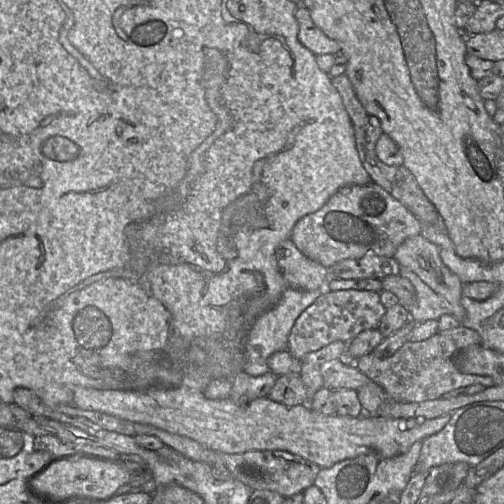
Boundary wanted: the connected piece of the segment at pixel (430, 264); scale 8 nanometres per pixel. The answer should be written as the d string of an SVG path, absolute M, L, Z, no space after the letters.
M421 234L406 239L396 250L394 259L416 273L452 307L452 315L459 321L465 318L462 305L463 283L443 263L439 247Z

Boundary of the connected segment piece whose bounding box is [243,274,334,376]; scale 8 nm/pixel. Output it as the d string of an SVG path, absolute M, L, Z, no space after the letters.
M328 275L328 281L324 283L317 290L306 291L294 288L287 288L279 302L265 311L256 321L253 329L251 330L247 343L245 344L245 351L243 355L243 370L252 376L261 376L270 371L267 365L267 359L273 353L283 351L288 348L288 338L291 329L301 315L321 294L326 293L325 287L328 286L329 281L334 278Z

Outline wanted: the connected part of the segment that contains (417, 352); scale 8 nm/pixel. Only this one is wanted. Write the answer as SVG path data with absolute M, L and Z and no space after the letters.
M460 325L437 332L426 340L407 341L387 358L378 358L373 353L366 354L355 360L355 365L370 380L382 387L387 398L395 401L422 402L440 398L451 390L472 384L485 387L494 385L490 376L464 374L453 362L455 354L477 344L481 344L480 335L475 330Z

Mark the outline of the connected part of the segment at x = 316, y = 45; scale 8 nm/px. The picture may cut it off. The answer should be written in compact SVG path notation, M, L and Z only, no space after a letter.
M298 5L295 10L295 18L298 22L298 40L301 44L313 52L320 54L337 54L340 52L339 44L327 37L312 21L309 11L303 5Z

